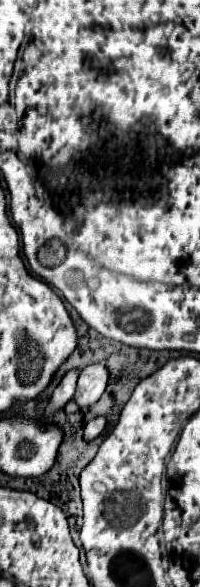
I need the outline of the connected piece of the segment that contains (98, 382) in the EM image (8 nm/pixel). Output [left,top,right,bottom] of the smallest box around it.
[73,363,109,407]

